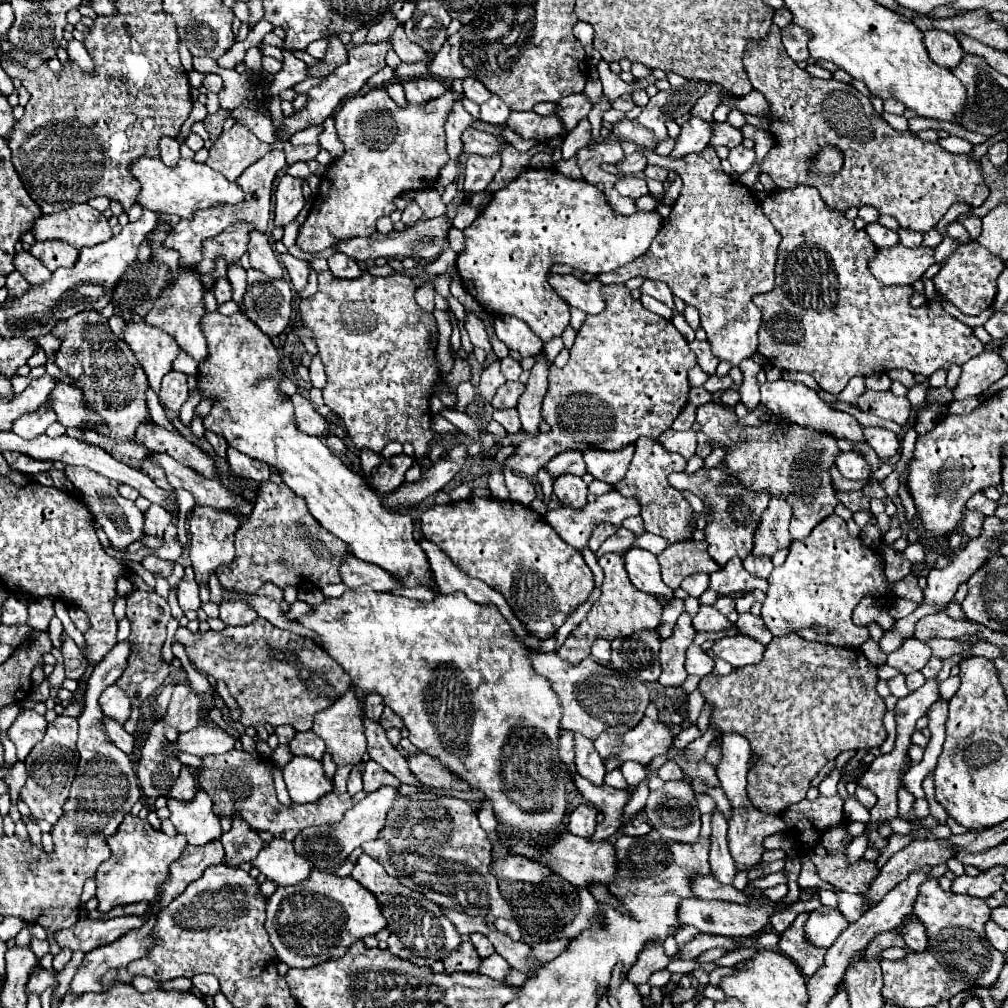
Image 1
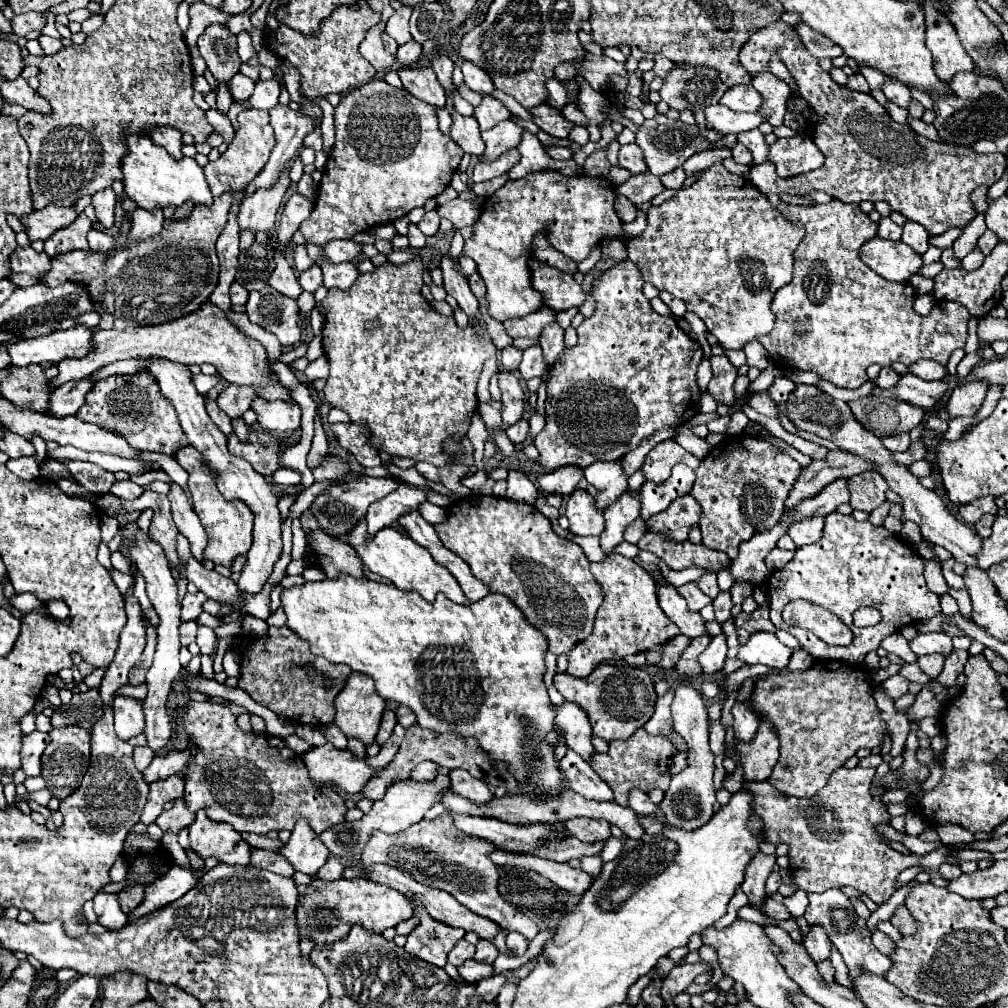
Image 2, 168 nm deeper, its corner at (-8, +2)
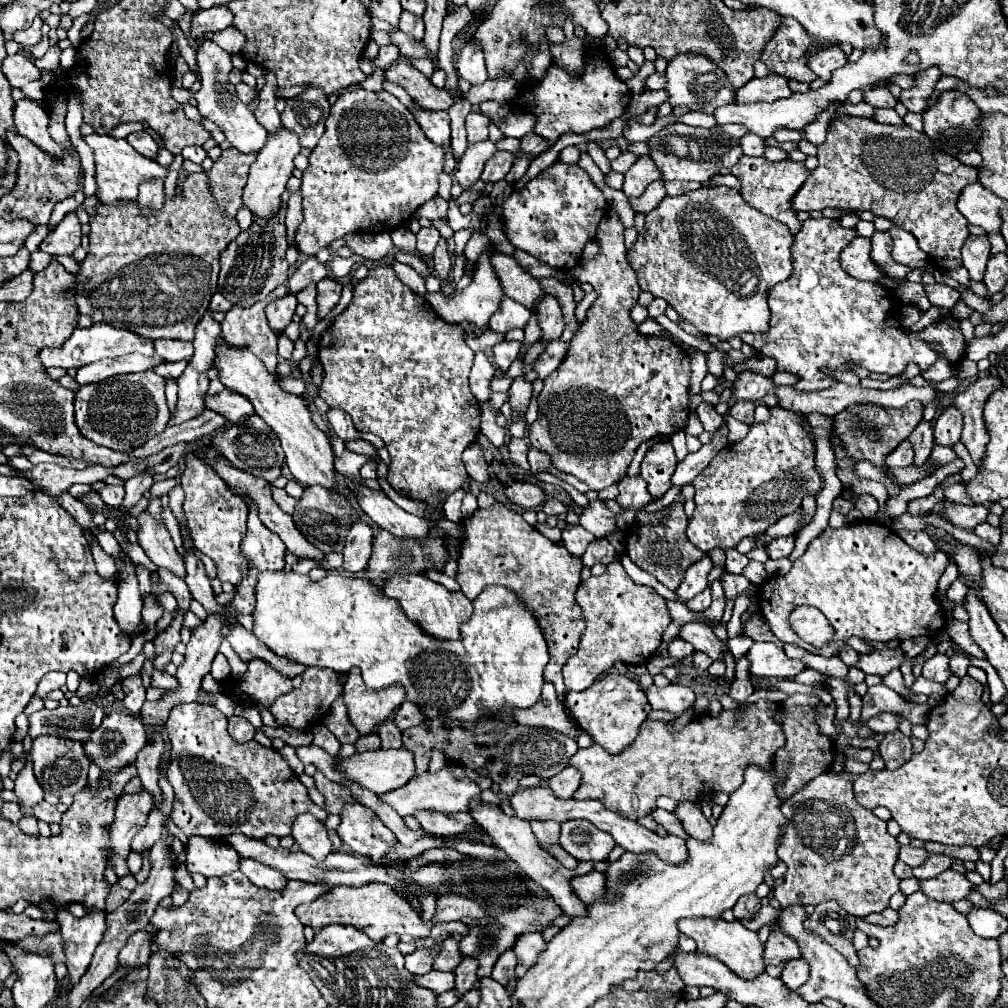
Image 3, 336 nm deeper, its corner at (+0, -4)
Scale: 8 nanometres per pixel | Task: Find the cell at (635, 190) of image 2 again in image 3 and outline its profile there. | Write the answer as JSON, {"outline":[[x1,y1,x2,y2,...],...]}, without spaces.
{"outline":[[655,181,655,183,651,183,651,185,645,189,645,193,643,193,639,199,631,199,631,205,633,205,635,211,649,213,649,211,653,211,653,209,661,203,661,199,665,199,665,197,667,197,667,193,665,193,665,187,663,187,663,181]]}

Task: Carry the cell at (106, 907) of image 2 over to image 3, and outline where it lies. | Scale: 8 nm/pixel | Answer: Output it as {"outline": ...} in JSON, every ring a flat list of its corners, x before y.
{"outline":[[95,909,91,915,75,919,69,911,59,911,57,921,61,921,61,937,65,939,65,957,69,969,67,991,71,991,85,975,91,957,103,939,105,913]]}

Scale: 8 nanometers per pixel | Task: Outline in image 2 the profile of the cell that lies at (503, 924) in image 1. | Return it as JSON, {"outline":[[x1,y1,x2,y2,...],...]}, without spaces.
{"outline":[[517,931,507,933,507,947,515,955,523,955,527,951,527,945,529,945,529,941,525,941,525,937,521,937,521,933,517,933]]}

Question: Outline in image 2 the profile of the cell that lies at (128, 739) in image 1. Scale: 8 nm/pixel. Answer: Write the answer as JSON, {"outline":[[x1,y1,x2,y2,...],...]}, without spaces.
{"outline":[[135,747,135,751,133,751,133,761,139,771,143,771,151,763,153,757,155,757,155,753,149,747]]}

